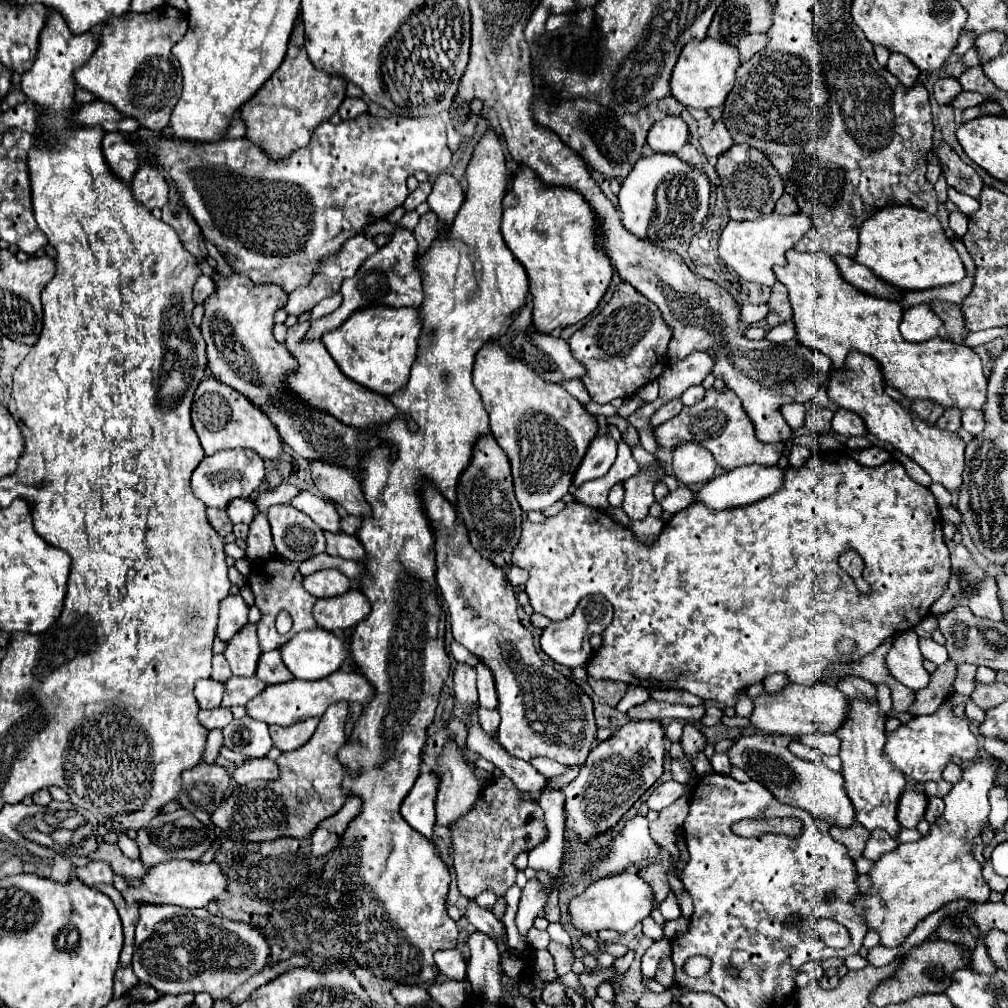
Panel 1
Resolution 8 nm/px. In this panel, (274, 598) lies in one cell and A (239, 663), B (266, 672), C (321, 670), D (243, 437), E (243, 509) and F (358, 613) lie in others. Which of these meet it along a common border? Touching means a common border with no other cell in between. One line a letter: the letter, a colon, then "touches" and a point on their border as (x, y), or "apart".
A: touches (257, 638)
B: touches (270, 650)
C: touches (297, 633)
D: apart
E: apart
F: touches (312, 614)

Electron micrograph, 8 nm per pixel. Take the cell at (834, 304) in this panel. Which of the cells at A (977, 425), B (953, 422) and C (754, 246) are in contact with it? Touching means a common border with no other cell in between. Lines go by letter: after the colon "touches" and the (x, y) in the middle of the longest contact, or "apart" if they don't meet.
A: touches (972, 408)
B: touches (952, 409)
C: touches (780, 265)

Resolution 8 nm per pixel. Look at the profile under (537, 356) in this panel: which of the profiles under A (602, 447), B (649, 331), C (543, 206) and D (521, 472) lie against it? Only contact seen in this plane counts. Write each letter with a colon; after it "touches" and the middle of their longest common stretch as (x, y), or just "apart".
A: apart
B: touches (577, 361)
C: touches (532, 323)
D: touches (527, 366)

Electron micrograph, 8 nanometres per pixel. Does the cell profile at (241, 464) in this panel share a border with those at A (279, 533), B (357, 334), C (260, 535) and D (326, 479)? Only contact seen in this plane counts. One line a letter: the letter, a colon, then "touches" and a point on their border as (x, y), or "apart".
A: apart
B: apart
C: apart
D: apart

